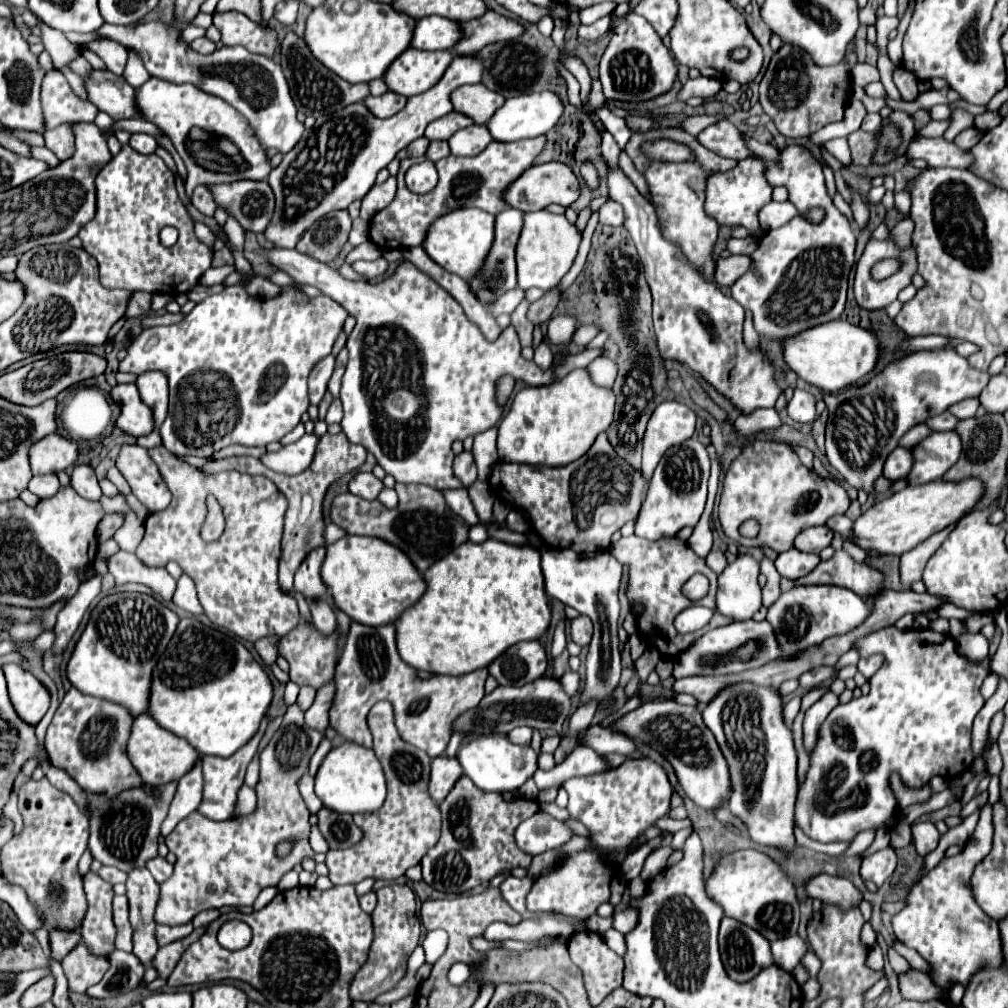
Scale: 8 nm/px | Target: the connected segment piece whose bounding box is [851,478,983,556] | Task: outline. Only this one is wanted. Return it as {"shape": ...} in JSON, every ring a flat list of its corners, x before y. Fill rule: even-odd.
{"shape":[[967,478,963,482,929,482,925,486,907,486,905,490,873,504,853,522,851,542,863,550,873,550,877,554,905,554,919,542,927,540,931,534,943,530,945,526,957,522,965,516,977,500,983,496,983,482,977,478]]}

